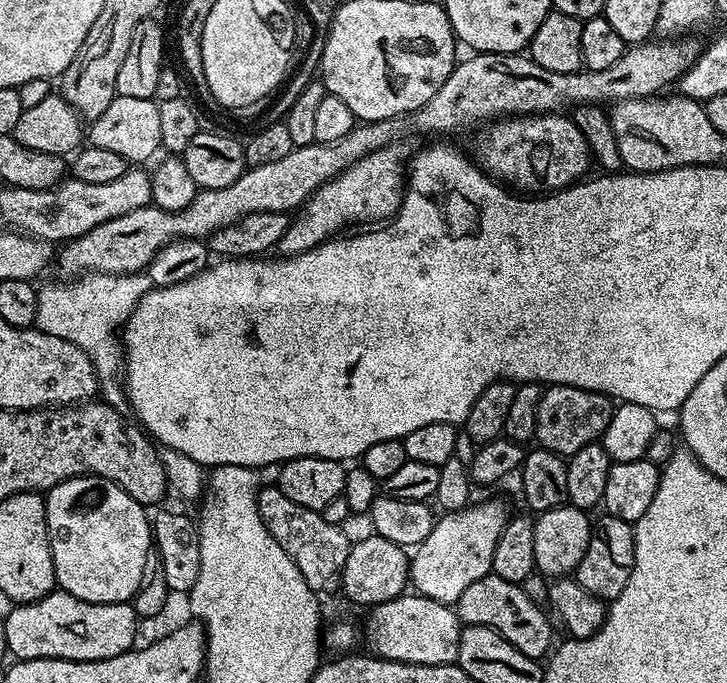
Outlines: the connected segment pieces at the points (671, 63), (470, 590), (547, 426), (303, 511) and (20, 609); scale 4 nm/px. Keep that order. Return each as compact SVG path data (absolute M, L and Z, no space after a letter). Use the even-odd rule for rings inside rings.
M656 38L651 42L645 42L629 47L622 58L618 58L618 62L614 62L614 66L606 66L606 70L594 70L589 72L581 70L579 72L571 72L570 74L554 74L554 70L542 70L542 66L538 66L538 62L534 62L532 57L527 54L519 52L478 52L475 54L468 54L468 57L461 59L456 67L452 69L450 78L446 78L446 82L442 82L442 86L438 86L438 94L434 94L434 98L430 98L430 102L426 102L426 106L418 106L418 110L407 112L406 114L398 114L394 118L382 118L381 120L369 120L367 122L357 123L356 127L350 130L350 134L346 134L346 138L338 138L338 142L330 142L329 144L314 143L310 146L302 146L301 148L293 148L290 154L286 154L286 158L281 158L279 162L270 162L267 166L258 166L257 168L248 168L240 175L234 182L230 182L230 186L222 186L218 190L210 190L205 188L197 191L194 202L190 202L190 206L186 206L186 210L178 210L171 212L170 210L162 210L155 206L147 208L139 208L138 210L130 210L130 214L122 214L122 218L110 218L110 222L102 222L102 226L94 226L94 230L90 230L86 234L82 234L78 238L67 241L63 245L64 248L59 249L58 260L60 256L60 268L65 273L63 274L68 278L75 278L81 274L89 272L101 272L102 274L118 274L125 276L131 272L144 272L150 261L154 258L154 254L158 250L162 250L162 246L166 246L175 240L199 240L201 238L208 238L212 233L218 231L222 227L230 226L231 223L236 223L242 218L246 218L248 214L254 214L255 211L276 211L284 212L287 214L295 213L297 210L304 207L304 203L312 197L315 192L321 188L327 180L334 180L341 172L346 171L349 166L358 162L362 158L366 158L366 154L370 154L374 150L382 150L383 148L395 145L396 140L404 140L407 136L420 136L423 132L460 132L463 128L472 128L475 124L479 126L487 125L489 122L495 122L501 118L509 116L535 116L537 114L560 114L565 110L571 109L577 104L598 104L601 106L611 106L622 100L642 100L645 98L655 97L657 94L663 93L667 84L670 86L675 85L685 71L695 62L698 55L698 47L692 41L692 38Z
M491 574L478 578L478 582L466 586L462 598L456 600L454 607L461 625L490 626L490 630L502 634L502 638L506 638L506 642L510 642L515 648L522 650L522 654L535 660L543 661L554 647L553 621L550 619L549 613L547 611L544 613L540 609L541 605L537 601L531 600L523 592L521 585L506 582L506 578L498 578Z
M565 384L545 387L538 402L536 440L539 447L549 448L550 451L567 458L582 450L582 446L597 443L610 422L613 407L613 401L601 392L591 392Z
M265 486L258 494L258 514L262 514L262 522L266 522L266 530L274 534L274 542L290 554L294 566L302 570L302 578L306 578L306 586L317 594L341 591L342 570L346 566L346 558L350 547L350 539L341 526L330 526L320 513L306 506L298 506L298 502L290 502L286 494L278 486Z
M53 590L49 596L29 604L17 604L2 626L6 630L6 646L17 661L21 660L105 660L123 652L131 652L136 640L138 617L131 603L95 604L82 602L69 592Z

